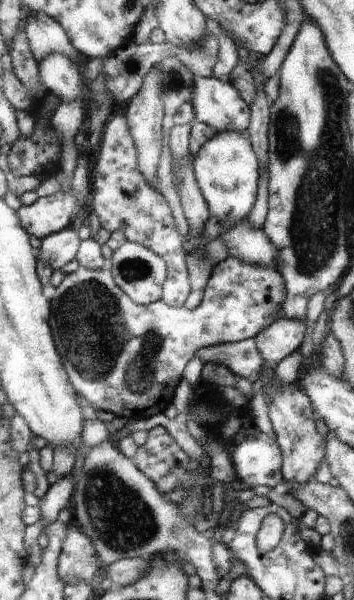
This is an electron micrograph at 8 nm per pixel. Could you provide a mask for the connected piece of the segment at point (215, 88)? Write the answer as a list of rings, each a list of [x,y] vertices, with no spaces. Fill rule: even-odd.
[[[214,76],[195,78],[192,88],[191,103],[195,109],[195,122],[209,124],[217,132],[233,131],[244,132],[248,128],[248,104],[243,97],[238,96],[238,89],[232,85],[230,80],[222,82]]]

